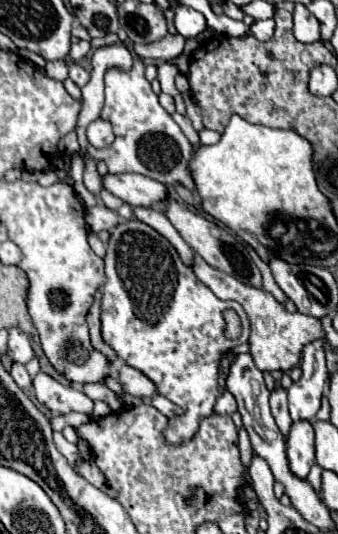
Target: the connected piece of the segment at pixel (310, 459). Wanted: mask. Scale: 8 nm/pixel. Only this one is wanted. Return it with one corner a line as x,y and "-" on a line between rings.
300,420
292,424
286,456
292,474
296,474
300,480
306,480
314,464
314,430
310,422

